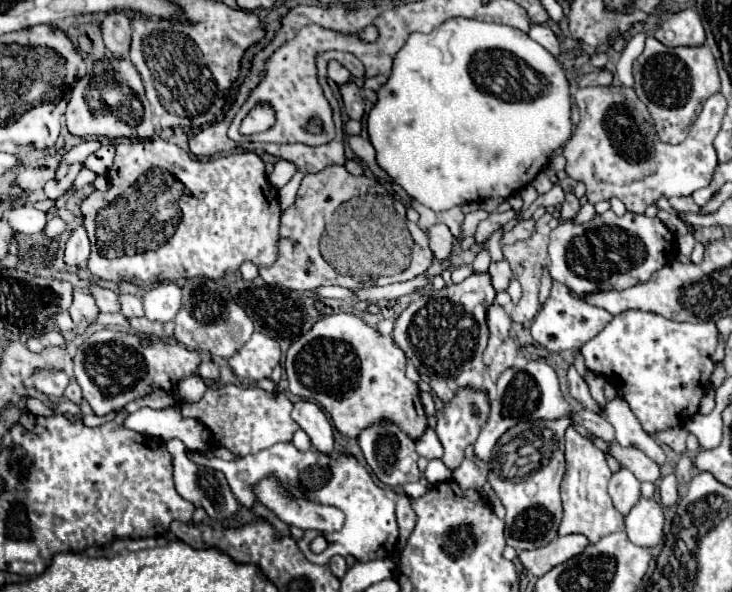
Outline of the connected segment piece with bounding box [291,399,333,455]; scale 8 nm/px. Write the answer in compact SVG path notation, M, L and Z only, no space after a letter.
M297 401L291 413L293 421L309 435L311 447L323 455L333 453L333 427L327 421L323 409L315 403L307 401Z

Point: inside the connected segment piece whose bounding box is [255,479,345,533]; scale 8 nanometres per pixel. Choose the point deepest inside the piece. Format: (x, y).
(303, 514)

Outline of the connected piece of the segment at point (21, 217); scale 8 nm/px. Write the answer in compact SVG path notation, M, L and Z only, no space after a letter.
M17 207L17 209L11 209L9 215L7 215L7 221L9 221L9 225L15 231L27 235L41 233L47 224L45 212L35 209L35 207Z

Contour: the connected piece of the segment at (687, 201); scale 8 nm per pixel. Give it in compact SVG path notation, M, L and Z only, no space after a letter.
M692 196L672 197L669 200L671 207L677 212L699 214L700 207L695 204Z

